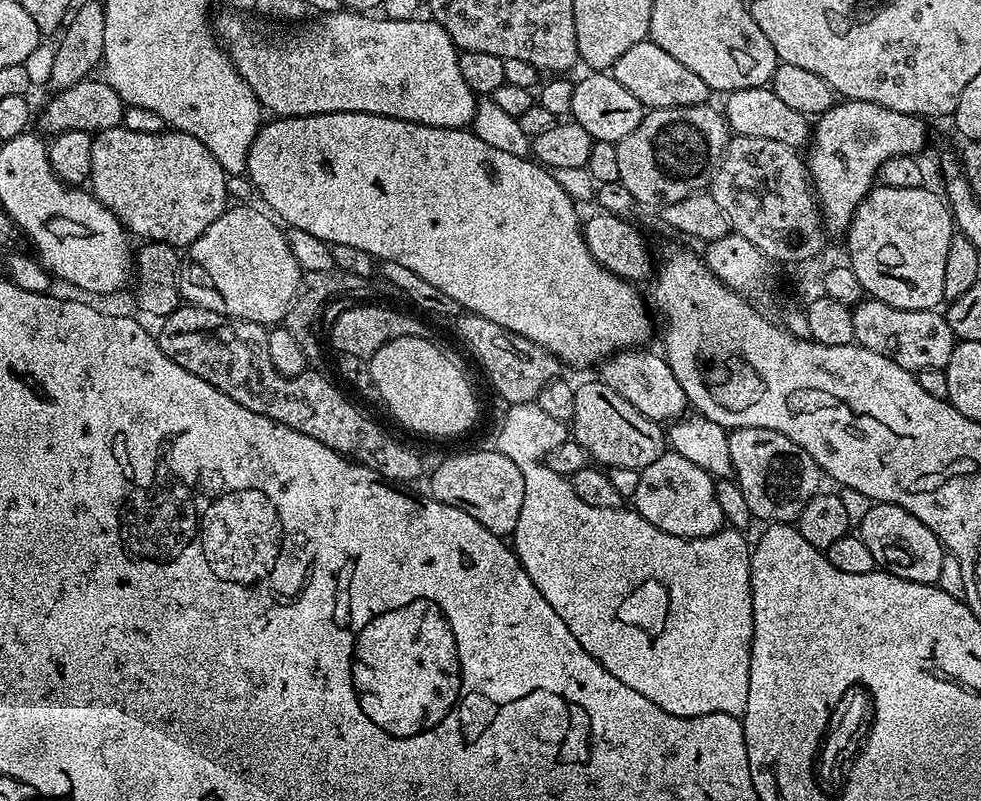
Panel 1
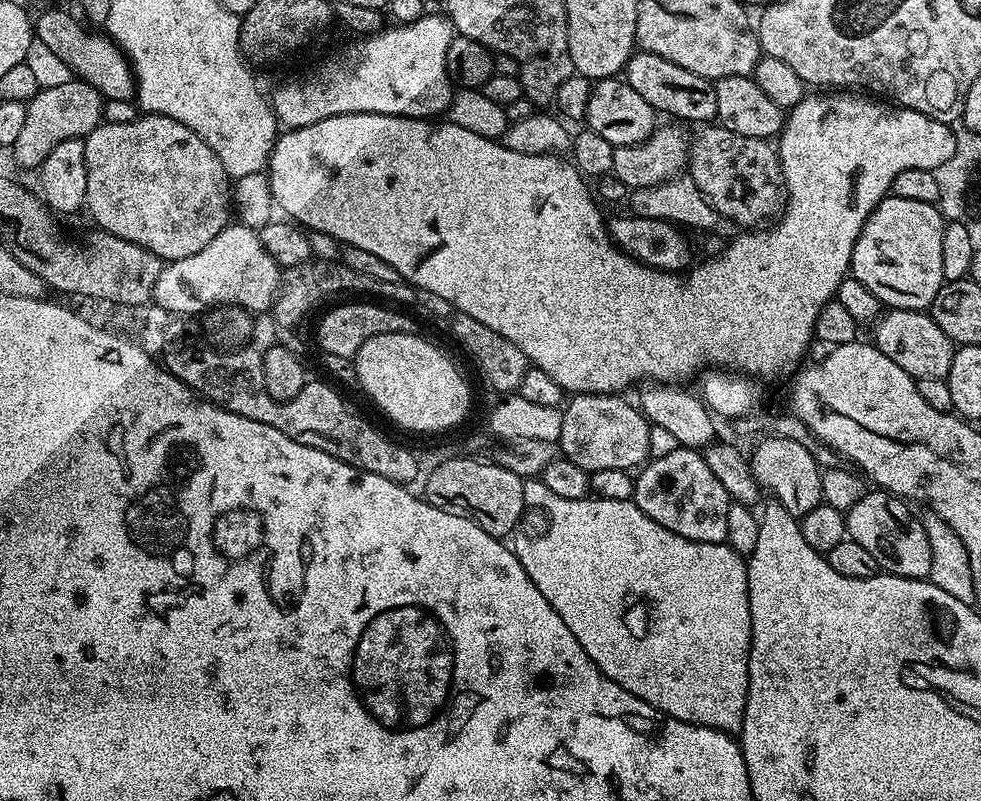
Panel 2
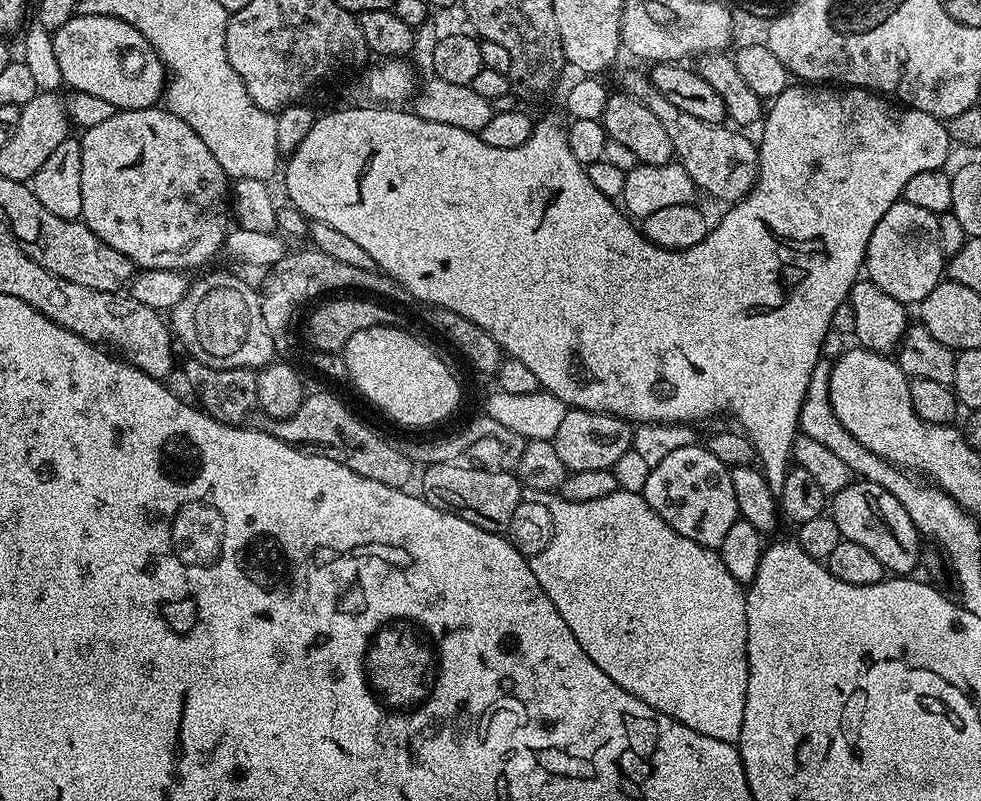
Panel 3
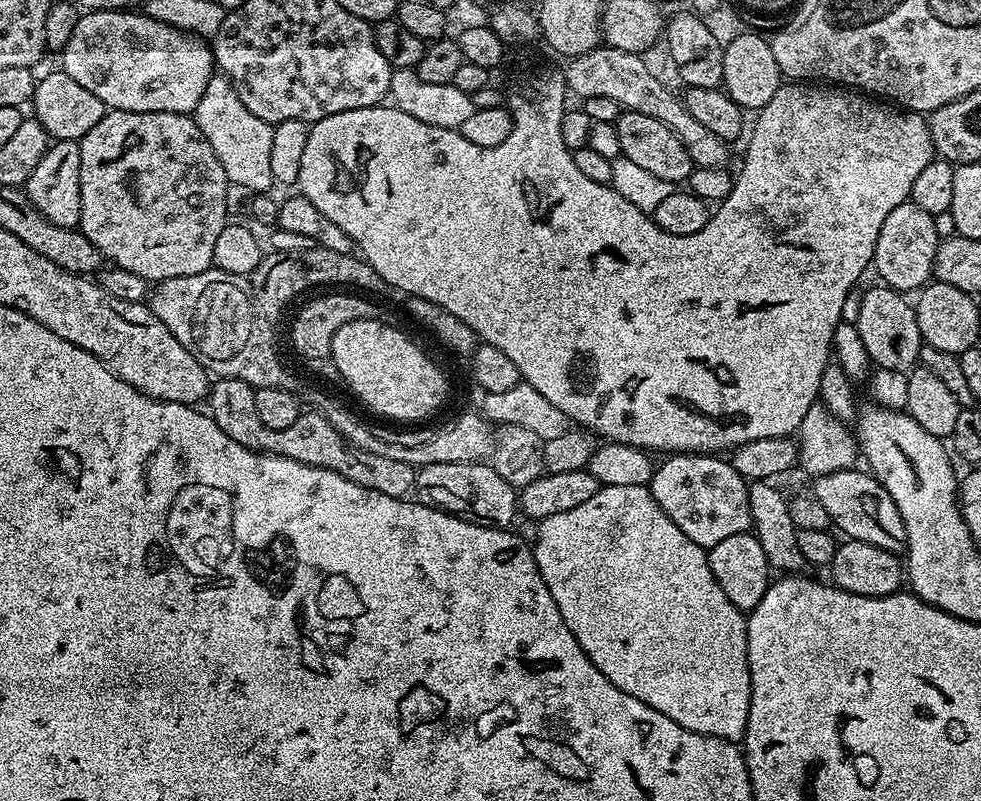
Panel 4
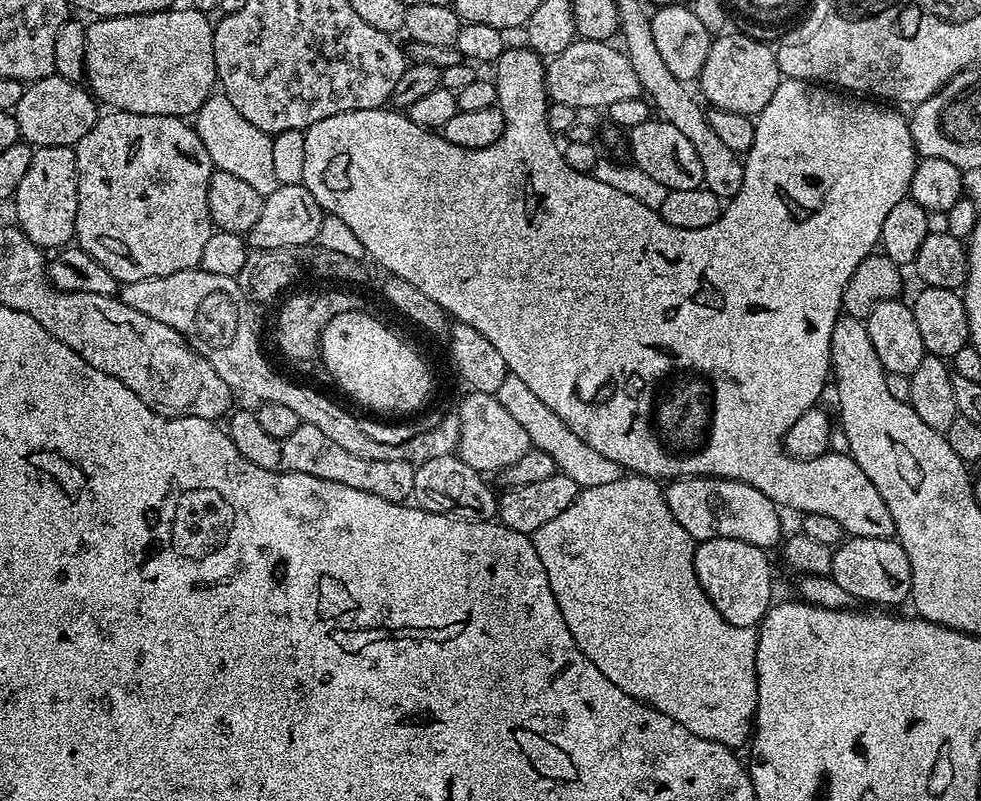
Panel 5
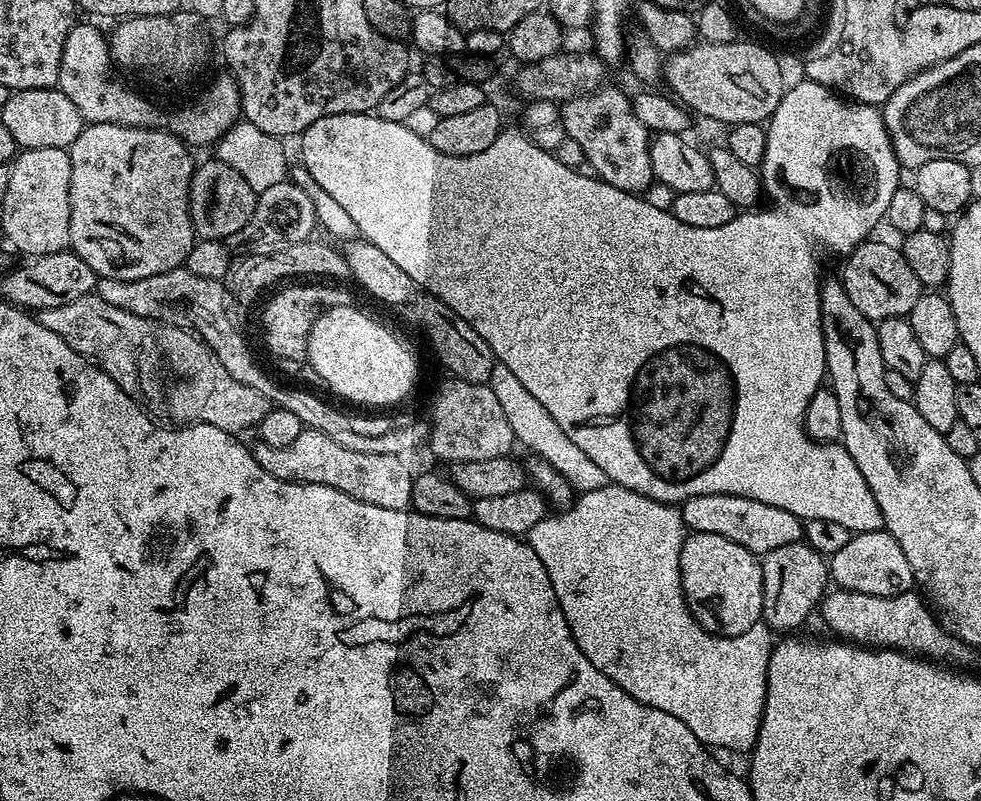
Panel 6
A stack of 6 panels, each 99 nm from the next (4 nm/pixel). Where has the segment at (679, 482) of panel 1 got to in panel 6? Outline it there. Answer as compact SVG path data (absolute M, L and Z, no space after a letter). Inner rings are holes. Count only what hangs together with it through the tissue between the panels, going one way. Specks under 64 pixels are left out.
M702 494L684 501L680 516L689 533L722 534L722 538L730 538L730 542L738 542L746 546L746 550L757 554L778 550L778 546L799 544L804 540L804 526L798 517L786 510L778 510L778 506L754 502L754 498L730 494Z

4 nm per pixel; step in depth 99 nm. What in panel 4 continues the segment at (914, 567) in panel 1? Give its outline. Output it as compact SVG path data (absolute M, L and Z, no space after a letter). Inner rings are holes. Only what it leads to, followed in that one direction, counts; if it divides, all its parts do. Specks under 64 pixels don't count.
M867 471L827 472L824 476L815 477L811 484L811 495L822 502L829 521L837 524L847 539L870 542L870 546L882 546L882 550L897 554L905 551L906 526L902 522L902 514L898 514L894 498L890 498L890 494L886 494L886 490Z

